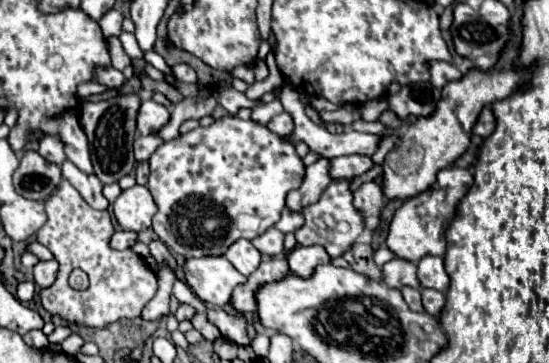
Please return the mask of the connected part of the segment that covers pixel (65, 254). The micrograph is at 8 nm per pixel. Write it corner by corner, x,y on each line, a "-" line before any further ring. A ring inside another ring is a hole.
62,180
56,192
44,202
46,206
46,224
36,232
36,240
52,250
60,262
60,272
56,282
48,290
40,290
42,306
68,322
84,324
90,328
104,328
120,318
136,318
140,310
154,298
158,288
156,274
146,264
142,256
132,250
114,250
110,248
110,238
114,234
114,224
108,212
92,210
78,190
-
74,268
80,268
88,274
88,290
72,290
68,276

